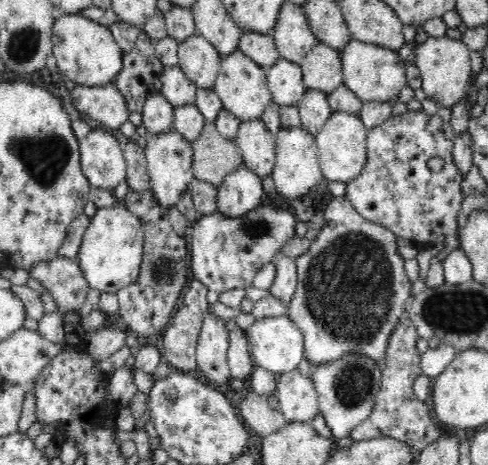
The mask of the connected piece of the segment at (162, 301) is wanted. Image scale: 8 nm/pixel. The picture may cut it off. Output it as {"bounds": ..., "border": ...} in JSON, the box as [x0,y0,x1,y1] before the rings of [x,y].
{"bounds":[116,188,191,337],"border":[[[147,188],[141,192],[129,190],[121,203],[127,207],[127,210],[135,213],[143,224],[144,253],[141,271],[137,280],[133,284],[129,284],[129,286],[123,287],[116,292],[120,308],[117,319],[129,333],[144,337],[155,336],[156,332],[163,331],[167,324],[169,324],[170,318],[172,317],[171,312],[173,312],[179,296],[182,295],[183,288],[187,286],[191,255],[189,255],[189,250],[187,250],[185,236],[175,232],[169,220],[168,210],[157,203],[155,193],[153,193],[151,188]]]}

